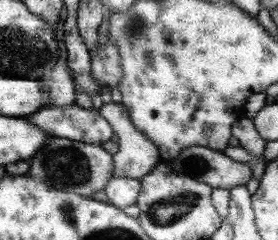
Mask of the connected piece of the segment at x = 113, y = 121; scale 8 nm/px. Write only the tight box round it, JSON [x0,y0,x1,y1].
[97,103,161,179]

